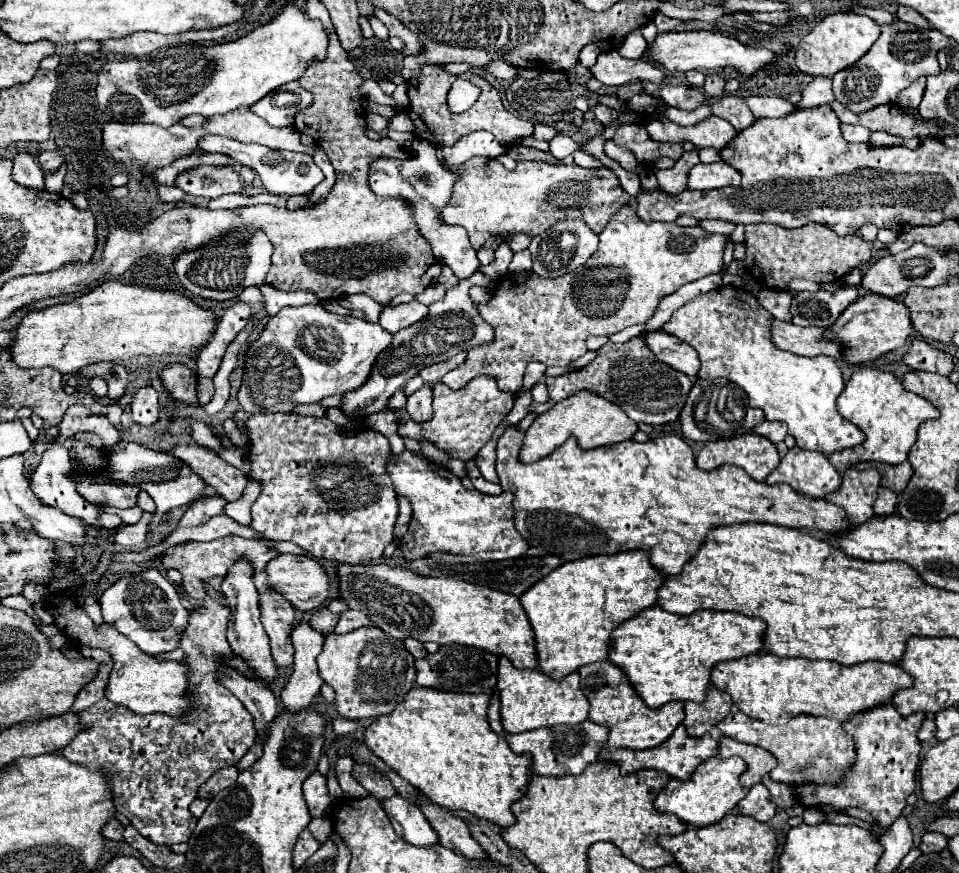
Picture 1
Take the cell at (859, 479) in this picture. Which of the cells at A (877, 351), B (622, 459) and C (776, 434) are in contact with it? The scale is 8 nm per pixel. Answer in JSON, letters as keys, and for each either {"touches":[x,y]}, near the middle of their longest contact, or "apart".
{"A":"apart","B":{"touches":[840,509]},"C":"apart"}

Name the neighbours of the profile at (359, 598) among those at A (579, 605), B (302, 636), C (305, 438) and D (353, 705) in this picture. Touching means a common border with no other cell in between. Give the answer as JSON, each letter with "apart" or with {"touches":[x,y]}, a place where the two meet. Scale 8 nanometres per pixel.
{"A":{"touches":[531,630]},"B":"apart","C":{"touches":[352,562]},"D":{"touches":[387,633]}}

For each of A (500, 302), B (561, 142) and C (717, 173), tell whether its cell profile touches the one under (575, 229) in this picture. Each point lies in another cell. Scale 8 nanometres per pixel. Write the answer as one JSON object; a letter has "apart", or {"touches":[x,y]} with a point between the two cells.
{"A":{"touches":[573,269]},"B":"apart","C":"apart"}

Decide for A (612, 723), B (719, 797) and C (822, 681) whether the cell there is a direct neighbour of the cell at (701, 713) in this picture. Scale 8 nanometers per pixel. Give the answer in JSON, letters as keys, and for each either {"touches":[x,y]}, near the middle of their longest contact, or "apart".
{"A":{"touches":[683,712]},"B":"apart","C":{"touches":[724,691]}}

